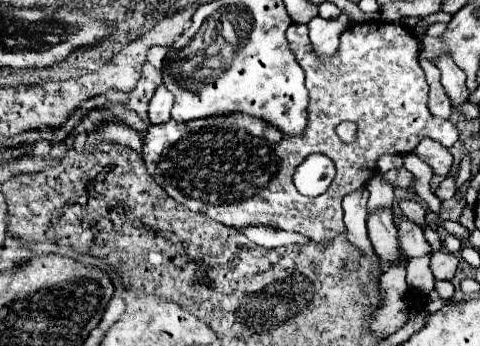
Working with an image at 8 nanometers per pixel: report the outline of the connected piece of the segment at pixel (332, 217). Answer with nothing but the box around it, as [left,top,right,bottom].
[143,20,459,244]

